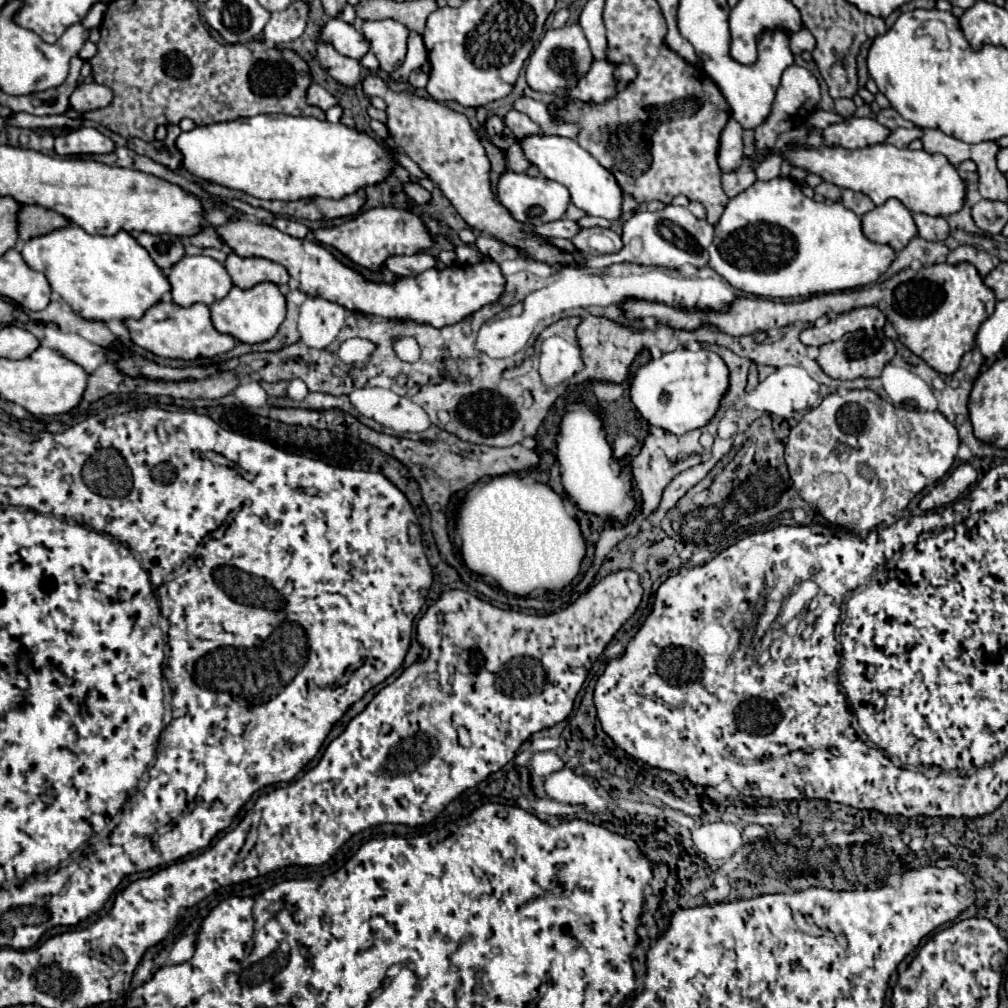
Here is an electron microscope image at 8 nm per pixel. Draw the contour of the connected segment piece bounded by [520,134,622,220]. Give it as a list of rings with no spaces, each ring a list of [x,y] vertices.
[[[530,134],[520,140],[520,148],[522,148],[526,160],[530,164],[534,164],[542,176],[564,184],[570,190],[572,204],[582,208],[586,214],[602,216],[608,220],[616,220],[622,214],[622,210],[620,210],[622,190],[620,190],[616,178],[612,176],[612,172],[602,168],[596,158],[592,158],[584,148],[580,148],[576,140],[562,138],[562,136],[548,136],[548,134],[542,134],[542,136]]]

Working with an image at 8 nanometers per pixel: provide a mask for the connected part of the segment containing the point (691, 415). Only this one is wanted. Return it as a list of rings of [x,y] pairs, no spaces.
[[[674,350],[662,354],[658,360],[650,360],[646,366],[638,368],[630,398],[638,412],[650,422],[650,426],[660,426],[672,434],[686,434],[696,428],[706,426],[724,394],[728,392],[728,366],[724,360],[710,350]]]

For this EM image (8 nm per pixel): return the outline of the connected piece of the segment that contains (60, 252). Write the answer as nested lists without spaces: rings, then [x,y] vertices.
[[[68,224],[66,228],[28,240],[22,248],[22,258],[32,270],[44,272],[52,290],[86,320],[142,318],[150,306],[158,304],[162,296],[170,292],[164,272],[124,230],[114,236],[92,236],[80,226]]]

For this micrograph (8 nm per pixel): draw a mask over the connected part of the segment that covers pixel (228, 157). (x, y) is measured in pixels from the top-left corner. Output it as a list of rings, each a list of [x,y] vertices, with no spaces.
[[[258,114],[240,120],[196,126],[176,138],[176,148],[182,154],[182,170],[190,176],[264,200],[302,200],[314,196],[338,200],[356,192],[358,188],[380,182],[396,164],[392,152],[364,132],[342,126],[340,122],[332,124],[328,120],[308,116],[296,118],[286,114]]]

